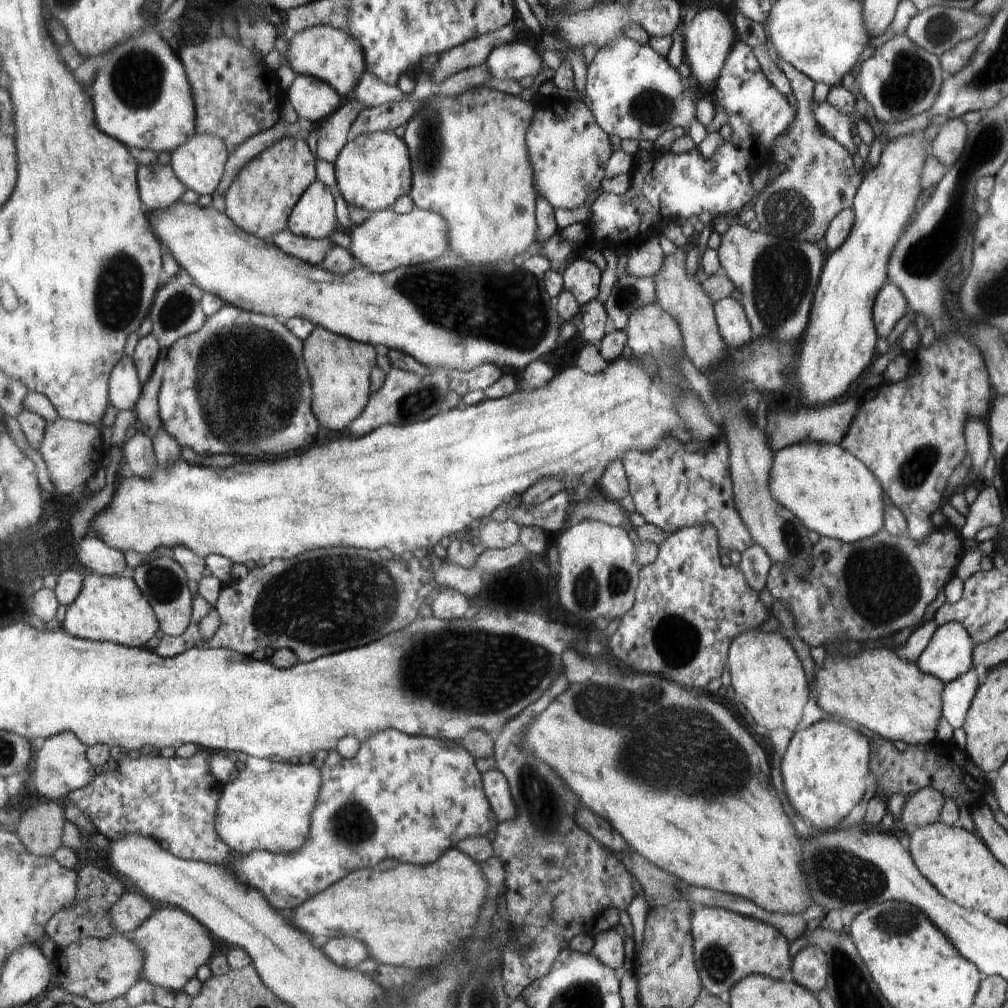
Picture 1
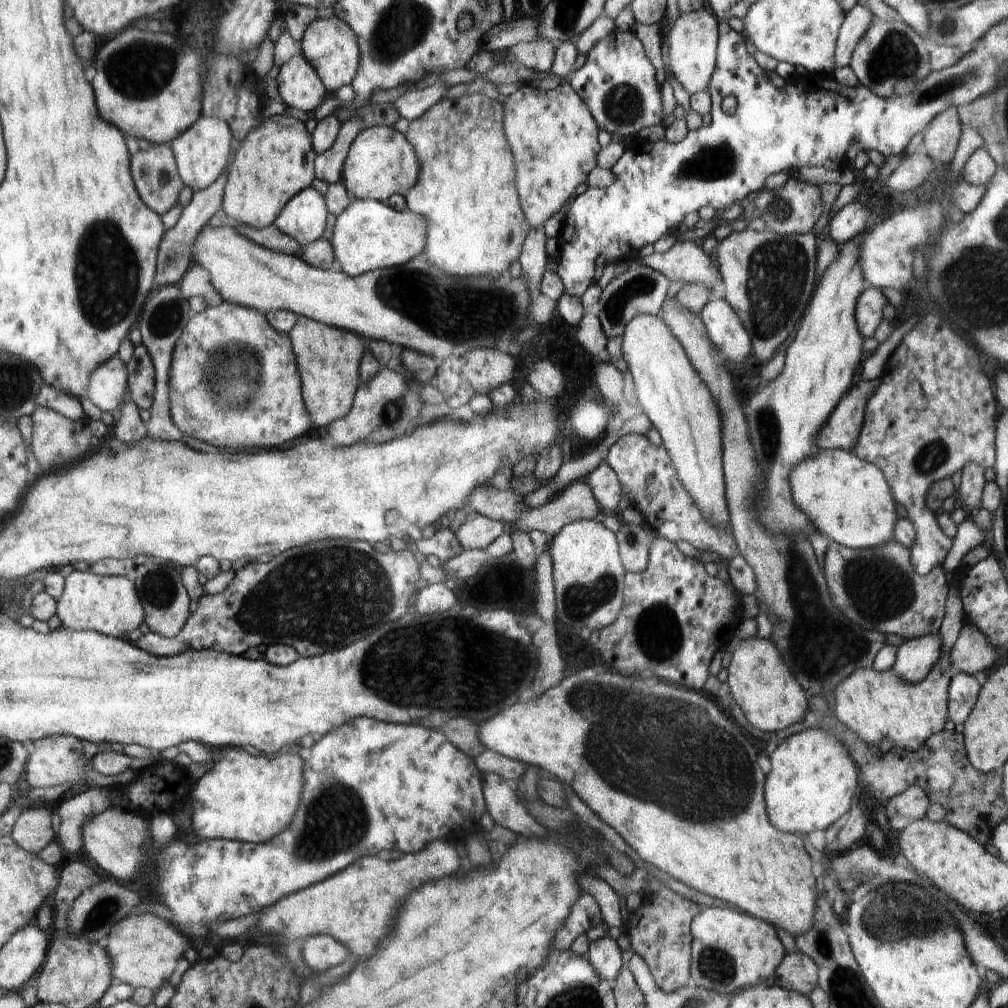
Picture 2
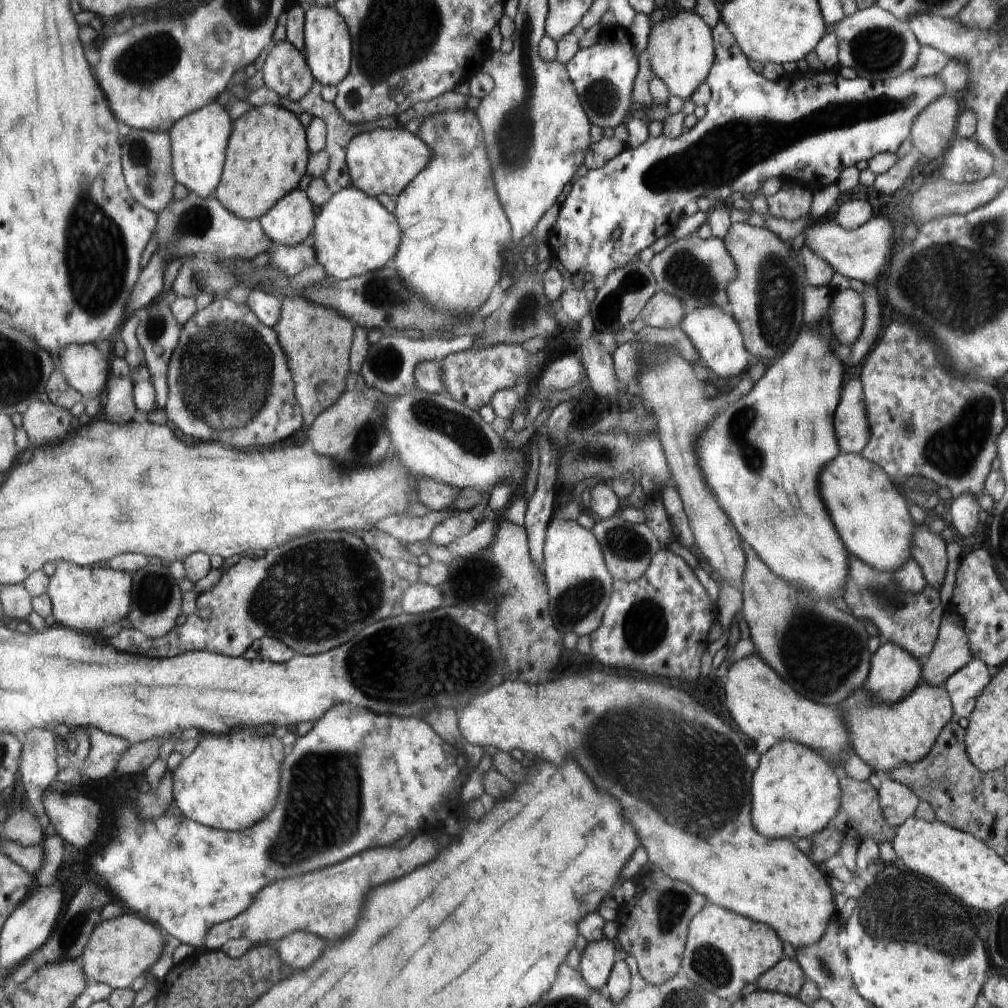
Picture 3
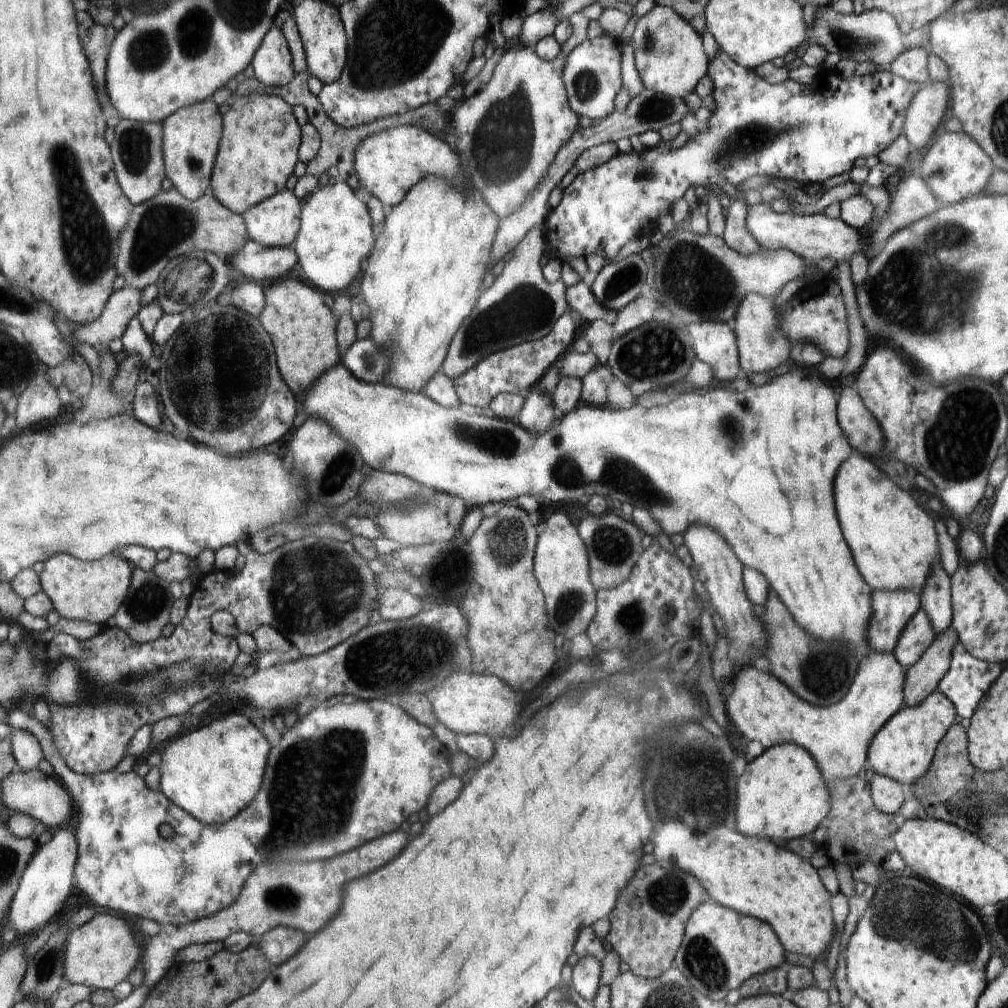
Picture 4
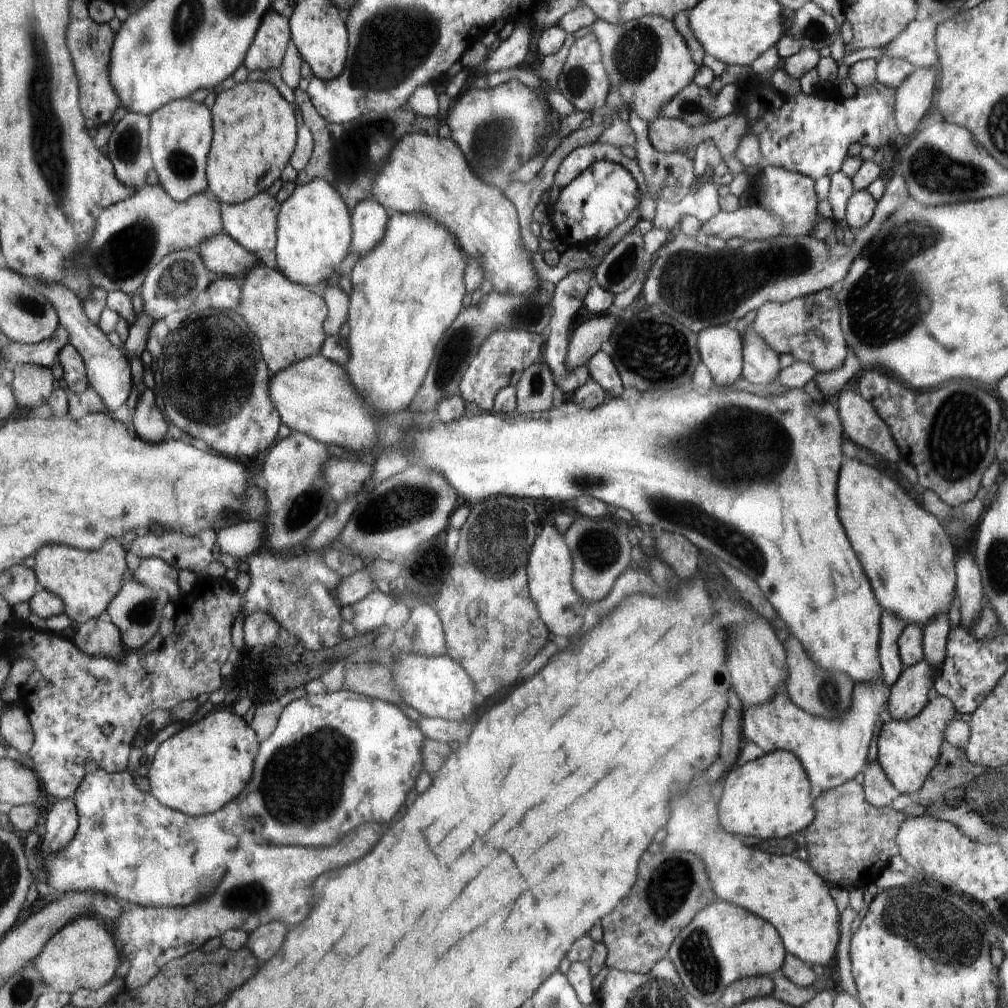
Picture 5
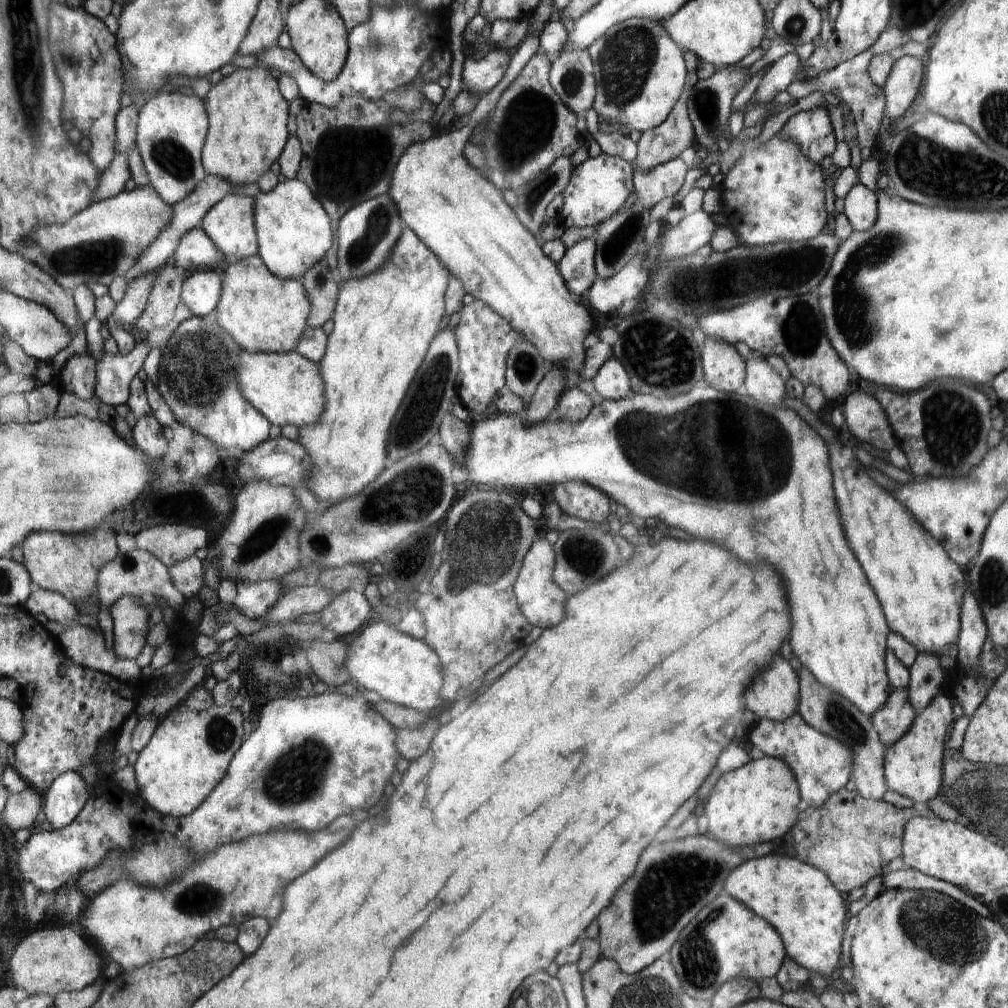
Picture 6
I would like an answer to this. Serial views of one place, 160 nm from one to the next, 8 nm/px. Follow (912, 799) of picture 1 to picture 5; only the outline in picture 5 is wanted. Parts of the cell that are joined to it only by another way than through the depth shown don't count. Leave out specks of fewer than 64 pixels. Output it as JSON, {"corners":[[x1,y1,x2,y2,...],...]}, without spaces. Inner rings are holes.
{"corners":[[877,760,867,765,863,771,865,773,863,790,867,801,875,807,890,807,900,794,887,777,886,771]]}

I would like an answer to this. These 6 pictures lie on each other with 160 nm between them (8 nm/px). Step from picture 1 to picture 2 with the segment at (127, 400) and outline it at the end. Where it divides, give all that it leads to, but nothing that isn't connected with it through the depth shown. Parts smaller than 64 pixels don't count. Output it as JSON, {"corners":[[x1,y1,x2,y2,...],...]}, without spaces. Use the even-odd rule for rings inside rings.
{"corners":[[117,359,101,365,91,377,87,398,101,411,112,412,124,406,124,398,128,389,127,369]]}

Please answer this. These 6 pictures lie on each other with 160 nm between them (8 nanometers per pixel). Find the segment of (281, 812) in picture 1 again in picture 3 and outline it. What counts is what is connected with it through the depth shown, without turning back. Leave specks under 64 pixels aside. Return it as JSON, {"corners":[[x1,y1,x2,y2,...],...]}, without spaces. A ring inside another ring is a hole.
{"corners":[[246,730,206,736,172,772,173,802,183,816,209,828,240,832,252,828,276,804,284,750,278,738,258,738]]}

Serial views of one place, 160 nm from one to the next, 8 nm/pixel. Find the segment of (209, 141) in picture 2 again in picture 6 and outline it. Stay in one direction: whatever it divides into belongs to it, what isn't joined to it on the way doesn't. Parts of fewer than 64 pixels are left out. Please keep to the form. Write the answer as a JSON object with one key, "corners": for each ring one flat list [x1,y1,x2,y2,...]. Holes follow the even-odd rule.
{"corners":[[165,89,147,100,139,110,136,146,150,186,157,190,164,202,173,206,192,194,207,176,202,161,210,116,206,109,198,96,188,96,188,90]]}

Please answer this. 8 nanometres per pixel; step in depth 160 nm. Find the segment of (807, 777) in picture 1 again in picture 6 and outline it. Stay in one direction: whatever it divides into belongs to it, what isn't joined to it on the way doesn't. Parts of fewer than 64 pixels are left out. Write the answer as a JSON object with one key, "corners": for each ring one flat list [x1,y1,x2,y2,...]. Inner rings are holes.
{"corners":[[766,755,723,774,722,778,716,782,712,796,704,804,704,808,706,808,704,815,709,820,707,835,712,838,720,838,728,846,752,846,752,844,760,844,760,842,770,842,774,838,784,836,796,824,796,820,800,818,802,806,799,786,791,767,781,758]]}

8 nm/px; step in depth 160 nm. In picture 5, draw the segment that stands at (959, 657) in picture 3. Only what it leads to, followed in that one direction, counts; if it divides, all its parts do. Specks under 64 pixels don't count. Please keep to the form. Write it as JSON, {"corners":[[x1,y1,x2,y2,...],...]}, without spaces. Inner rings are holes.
{"corners":[[923,659,918,665,905,667,899,680,890,686,889,712,892,720,907,721,918,717,929,704,938,666]]}

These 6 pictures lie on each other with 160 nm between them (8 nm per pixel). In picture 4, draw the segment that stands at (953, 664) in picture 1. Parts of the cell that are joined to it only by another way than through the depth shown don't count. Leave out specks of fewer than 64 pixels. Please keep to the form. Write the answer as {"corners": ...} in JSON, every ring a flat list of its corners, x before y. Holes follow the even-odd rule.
{"corners":[[870,651,864,655,854,684,843,700,835,705,819,707,801,699,795,691,761,665,744,664,739,674,729,678,729,692,726,698,727,716,732,718,745,738,749,741,758,740,765,749,782,743,796,743,804,747,804,750,812,754,817,765,820,766,826,783,830,780,856,777,867,762,867,750,870,748,872,737,887,724,890,718,906,706,904,696,906,676,906,672,902,670,902,664,893,653]]}

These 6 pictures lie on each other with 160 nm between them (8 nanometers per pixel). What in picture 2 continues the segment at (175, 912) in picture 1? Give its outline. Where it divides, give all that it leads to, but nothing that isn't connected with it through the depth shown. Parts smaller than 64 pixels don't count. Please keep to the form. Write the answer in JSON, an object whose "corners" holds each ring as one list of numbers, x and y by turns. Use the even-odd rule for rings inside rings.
{"corners":[[156,914,127,915,109,933,109,942,104,948,113,960,113,980,132,986,145,987,154,992,170,978,176,962,184,956,188,940]]}

